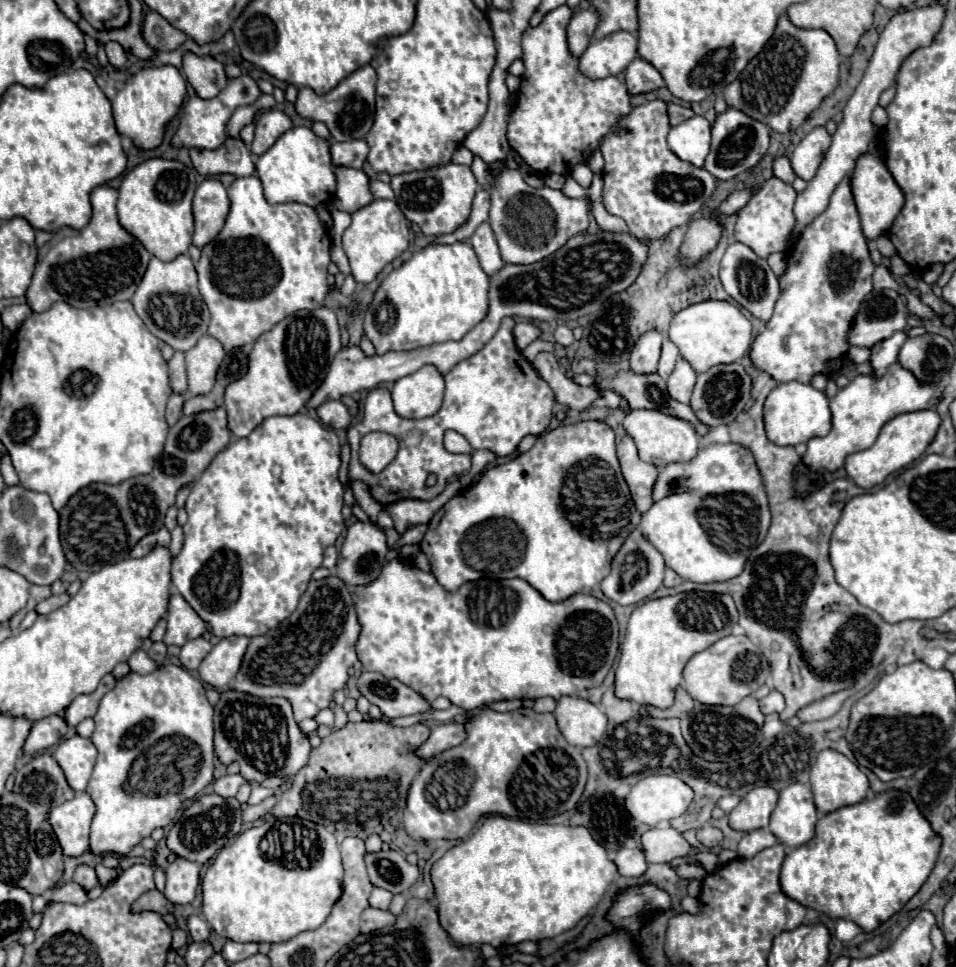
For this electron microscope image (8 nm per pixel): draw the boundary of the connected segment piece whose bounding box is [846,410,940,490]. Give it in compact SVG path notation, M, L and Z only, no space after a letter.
M916 410L916 412L906 412L906 414L898 414L896 418L892 418L890 422L886 422L880 430L878 440L874 442L872 448L862 450L862 452L854 452L846 458L846 472L848 476L862 488L872 488L880 482L886 480L886 476L890 476L892 472L912 464L916 458L922 456L922 452L926 450L926 446L932 442L932 438L936 436L936 430L940 426L940 416L934 410Z

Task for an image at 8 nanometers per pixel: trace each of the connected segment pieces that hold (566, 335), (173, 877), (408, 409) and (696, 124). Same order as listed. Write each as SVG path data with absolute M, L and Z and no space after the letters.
M558 326L556 332L554 332L554 338L556 338L556 342L562 344L562 346L570 346L570 344L576 342L576 338L574 338L574 334L572 334L572 328L568 328L568 326Z
M176 858L166 868L166 888L164 888L166 898L174 904L192 902L200 880L198 876L200 876L200 864L184 858Z
M424 366L418 372L394 382L394 410L402 418L426 418L440 410L442 394L442 374L434 366Z
M694 116L668 134L670 150L684 162L702 166L710 152L710 122L704 116Z

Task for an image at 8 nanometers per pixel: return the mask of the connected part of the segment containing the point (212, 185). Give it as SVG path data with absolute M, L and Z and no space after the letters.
M204 180L194 194L194 236L192 244L196 248L204 248L210 244L218 232L222 230L230 200L226 196L226 188L220 184L220 180Z

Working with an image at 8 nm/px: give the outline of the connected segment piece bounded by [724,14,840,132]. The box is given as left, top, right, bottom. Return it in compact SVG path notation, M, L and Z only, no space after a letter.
M782 14L772 38L762 52L748 62L744 74L724 90L724 98L728 106L740 108L754 120L768 124L772 130L790 132L836 88L838 66L840 54L828 32L798 28Z

